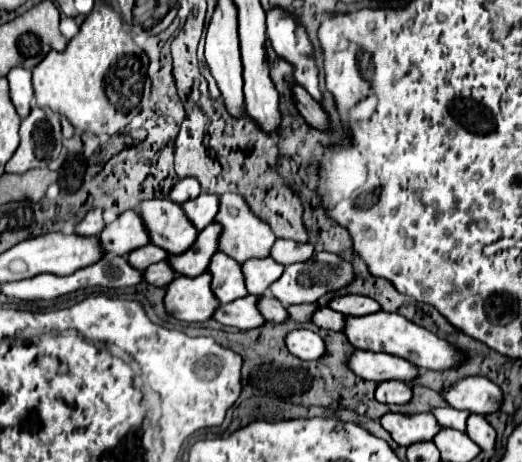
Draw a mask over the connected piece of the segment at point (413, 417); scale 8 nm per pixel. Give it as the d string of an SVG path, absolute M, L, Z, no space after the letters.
M388 412L380 420L384 430L390 432L392 440L400 446L410 446L414 442L432 440L440 428L440 424L434 420L432 414L394 414Z

